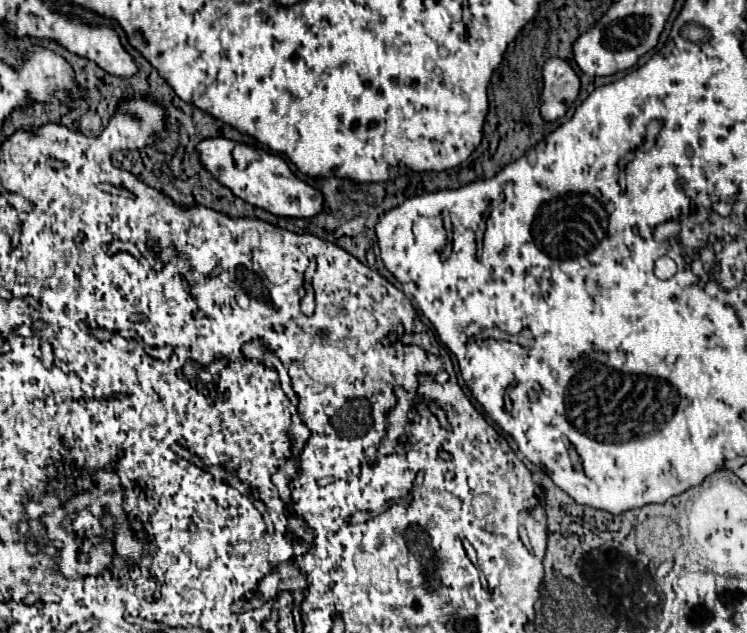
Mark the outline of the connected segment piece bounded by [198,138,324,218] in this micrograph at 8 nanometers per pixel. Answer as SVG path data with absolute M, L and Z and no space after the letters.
M206 138L198 144L198 154L208 172L212 172L224 186L228 186L238 198L246 200L252 206L264 208L276 216L290 216L290 218L312 218L322 212L324 196L306 184L304 180L296 178L288 164L278 156L270 152L262 152L262 160L252 162L246 170L236 168L232 160L234 142L226 138Z

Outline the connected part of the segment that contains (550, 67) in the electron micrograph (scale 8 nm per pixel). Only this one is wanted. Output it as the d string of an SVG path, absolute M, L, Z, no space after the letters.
M549 58L544 63L542 77L542 118L554 122L562 118L578 98L580 80L570 64L560 58Z

